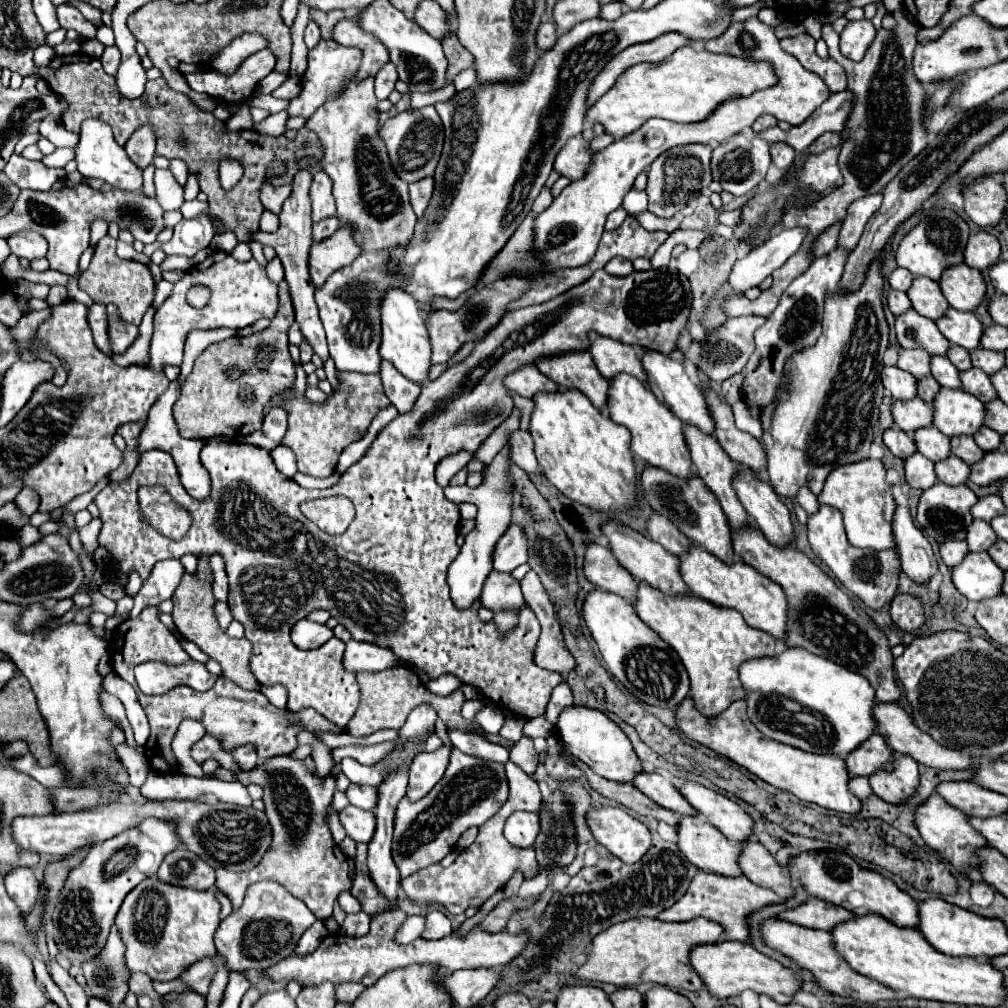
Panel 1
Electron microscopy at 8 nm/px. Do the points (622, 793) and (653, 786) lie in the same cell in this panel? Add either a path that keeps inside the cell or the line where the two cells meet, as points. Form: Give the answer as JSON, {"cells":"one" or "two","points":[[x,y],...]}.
{"cells":"two","points":[[633,783],[650,800],[679,814],[680,817]]}

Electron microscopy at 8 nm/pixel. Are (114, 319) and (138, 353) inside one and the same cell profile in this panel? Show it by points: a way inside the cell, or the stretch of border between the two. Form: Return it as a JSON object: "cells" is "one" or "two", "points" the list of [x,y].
{"cells":"two","points":[[113,353],[123,354],[132,345],[132,342],[135,342],[136,336],[138,336],[139,334],[138,326]]}

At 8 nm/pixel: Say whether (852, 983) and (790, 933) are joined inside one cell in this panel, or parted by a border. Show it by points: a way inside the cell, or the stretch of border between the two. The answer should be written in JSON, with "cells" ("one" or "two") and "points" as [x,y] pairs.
{"cells":"one","points":[[824,976],[792,946]]}

